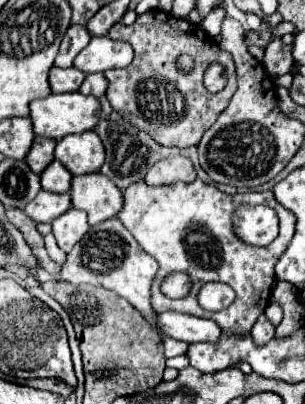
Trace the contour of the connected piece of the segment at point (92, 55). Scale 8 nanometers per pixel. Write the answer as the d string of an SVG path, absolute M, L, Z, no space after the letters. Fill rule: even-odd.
M91 38L85 50L81 50L75 58L75 68L85 74L105 72L111 68L125 68L133 60L133 48L127 42L105 38Z

